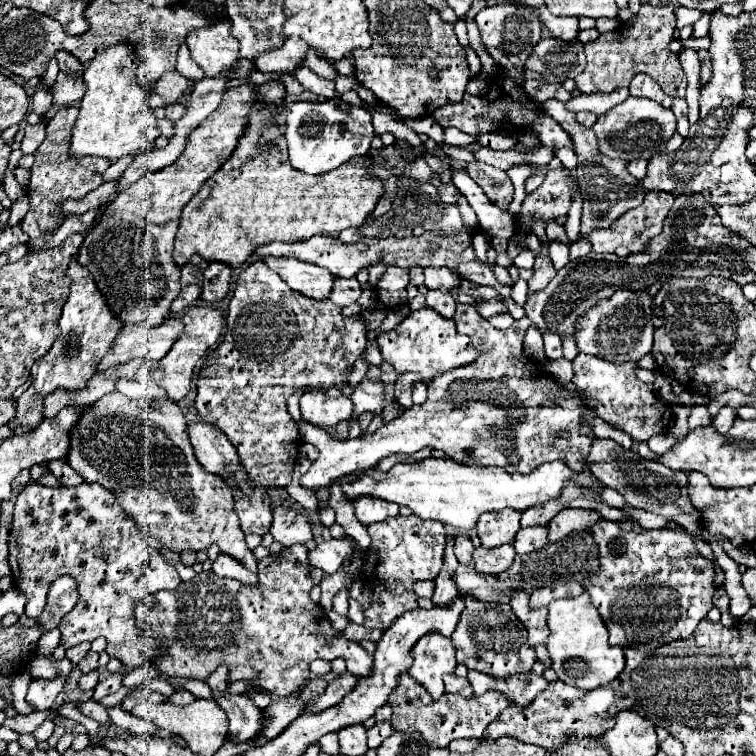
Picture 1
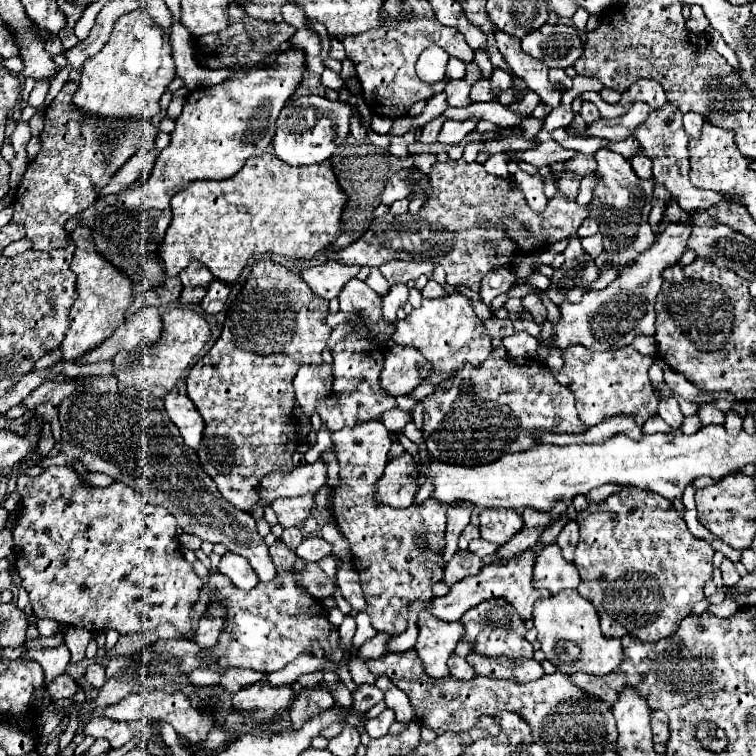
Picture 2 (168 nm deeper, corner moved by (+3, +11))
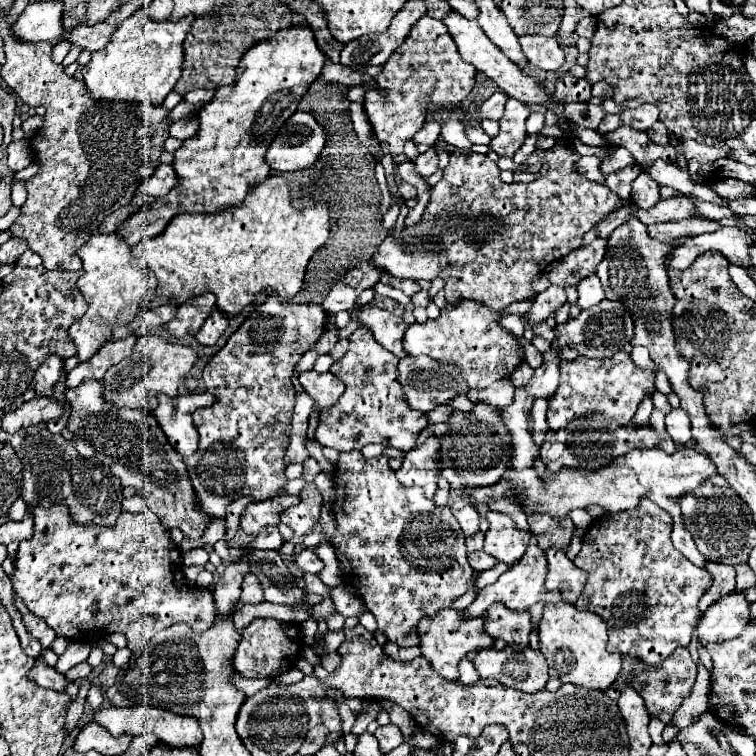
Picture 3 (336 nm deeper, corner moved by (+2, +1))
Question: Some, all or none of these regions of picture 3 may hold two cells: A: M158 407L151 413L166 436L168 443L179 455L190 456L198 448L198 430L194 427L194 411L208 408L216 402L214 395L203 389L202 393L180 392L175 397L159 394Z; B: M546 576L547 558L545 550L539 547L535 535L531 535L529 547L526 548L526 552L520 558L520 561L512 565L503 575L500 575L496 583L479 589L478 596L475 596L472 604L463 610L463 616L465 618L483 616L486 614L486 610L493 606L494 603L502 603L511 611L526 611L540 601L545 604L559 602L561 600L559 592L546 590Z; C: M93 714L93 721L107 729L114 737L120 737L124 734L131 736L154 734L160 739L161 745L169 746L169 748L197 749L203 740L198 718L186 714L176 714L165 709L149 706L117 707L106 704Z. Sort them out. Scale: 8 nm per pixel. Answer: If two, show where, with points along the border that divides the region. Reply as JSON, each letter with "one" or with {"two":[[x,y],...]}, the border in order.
{"A":"one","B":"one","C":"one"}

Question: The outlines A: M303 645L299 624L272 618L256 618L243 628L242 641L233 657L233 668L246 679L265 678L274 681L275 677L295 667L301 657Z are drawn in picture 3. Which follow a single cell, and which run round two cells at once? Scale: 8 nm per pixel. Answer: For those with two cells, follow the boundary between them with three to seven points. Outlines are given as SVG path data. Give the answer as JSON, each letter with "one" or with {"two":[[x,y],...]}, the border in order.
{"A":"one"}

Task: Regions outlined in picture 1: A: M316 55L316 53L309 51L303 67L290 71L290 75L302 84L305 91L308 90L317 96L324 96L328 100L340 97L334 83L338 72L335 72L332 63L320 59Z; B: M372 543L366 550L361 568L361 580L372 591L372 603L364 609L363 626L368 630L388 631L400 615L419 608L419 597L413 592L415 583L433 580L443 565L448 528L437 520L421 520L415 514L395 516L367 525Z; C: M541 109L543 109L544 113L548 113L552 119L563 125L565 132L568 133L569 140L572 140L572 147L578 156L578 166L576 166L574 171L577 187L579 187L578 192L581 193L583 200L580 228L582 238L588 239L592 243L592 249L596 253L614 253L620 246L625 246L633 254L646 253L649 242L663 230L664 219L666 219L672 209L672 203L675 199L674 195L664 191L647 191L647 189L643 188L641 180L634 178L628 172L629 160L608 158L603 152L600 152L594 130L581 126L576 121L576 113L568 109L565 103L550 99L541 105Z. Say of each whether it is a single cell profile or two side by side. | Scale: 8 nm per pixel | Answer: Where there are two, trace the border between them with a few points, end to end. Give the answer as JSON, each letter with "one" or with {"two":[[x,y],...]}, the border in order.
{"A":{"two":[[303,67],[308,67],[317,75],[333,81]]},"B":"one","C":{"two":[[647,191],[638,206],[626,211],[610,227],[595,228],[584,237]]}}

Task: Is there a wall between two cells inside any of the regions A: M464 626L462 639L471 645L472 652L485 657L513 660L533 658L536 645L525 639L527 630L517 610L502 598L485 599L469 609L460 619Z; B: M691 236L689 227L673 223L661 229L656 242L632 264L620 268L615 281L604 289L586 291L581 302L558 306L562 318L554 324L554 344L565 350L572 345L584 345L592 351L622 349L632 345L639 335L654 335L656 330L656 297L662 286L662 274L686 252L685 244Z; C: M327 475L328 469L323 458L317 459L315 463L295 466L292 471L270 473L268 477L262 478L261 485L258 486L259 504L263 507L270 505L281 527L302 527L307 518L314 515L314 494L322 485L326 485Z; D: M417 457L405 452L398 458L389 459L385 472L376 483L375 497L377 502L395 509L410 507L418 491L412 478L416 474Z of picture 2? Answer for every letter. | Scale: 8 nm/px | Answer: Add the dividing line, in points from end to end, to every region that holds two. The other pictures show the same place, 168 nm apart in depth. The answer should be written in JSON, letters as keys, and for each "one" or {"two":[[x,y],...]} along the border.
{"A":"one","B":"one","C":{"two":[[313,495],[301,494],[299,496],[279,497],[269,504]]},"D":"one"}

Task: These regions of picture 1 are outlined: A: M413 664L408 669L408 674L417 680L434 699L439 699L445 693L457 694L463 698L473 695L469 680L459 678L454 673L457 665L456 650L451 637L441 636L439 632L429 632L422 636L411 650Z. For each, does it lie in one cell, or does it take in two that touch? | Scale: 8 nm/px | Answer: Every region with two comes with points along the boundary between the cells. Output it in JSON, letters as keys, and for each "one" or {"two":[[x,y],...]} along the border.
{"A":{"two":[[453,673],[446,673],[442,677],[445,692]]}}

